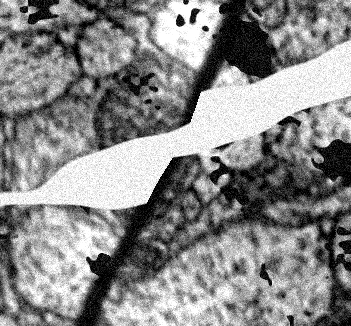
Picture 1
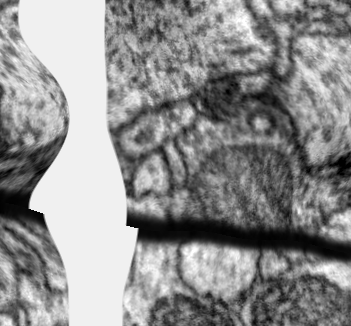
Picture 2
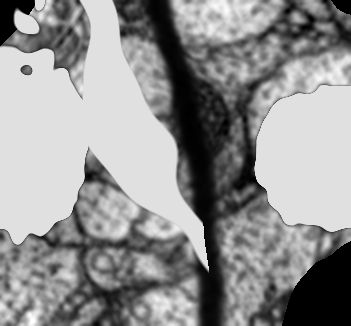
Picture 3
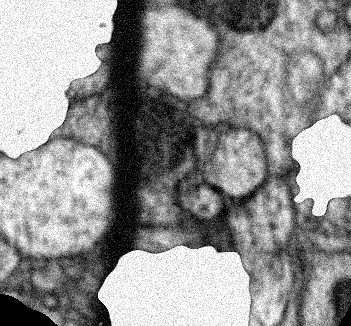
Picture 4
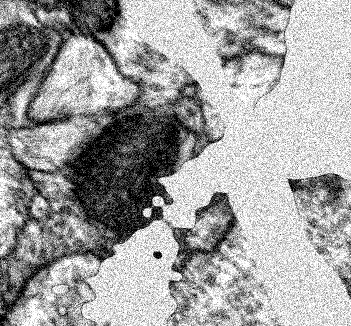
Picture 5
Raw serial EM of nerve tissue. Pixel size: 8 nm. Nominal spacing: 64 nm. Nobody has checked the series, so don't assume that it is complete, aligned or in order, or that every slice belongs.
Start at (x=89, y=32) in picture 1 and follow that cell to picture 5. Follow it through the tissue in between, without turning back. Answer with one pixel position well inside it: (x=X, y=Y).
(x=39, y=148)

